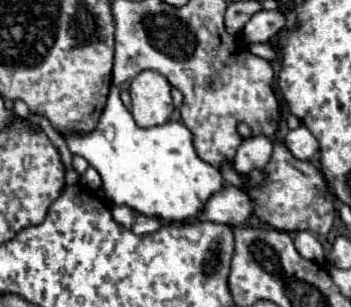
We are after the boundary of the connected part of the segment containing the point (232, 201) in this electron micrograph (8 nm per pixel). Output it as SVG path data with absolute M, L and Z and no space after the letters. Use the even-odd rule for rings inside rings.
M225 185L223 191L215 193L203 213L201 213L201 221L217 221L217 223L225 223L225 225L231 225L231 227L239 227L243 225L251 215L255 213L255 205L251 201L251 197L233 187L233 185Z

